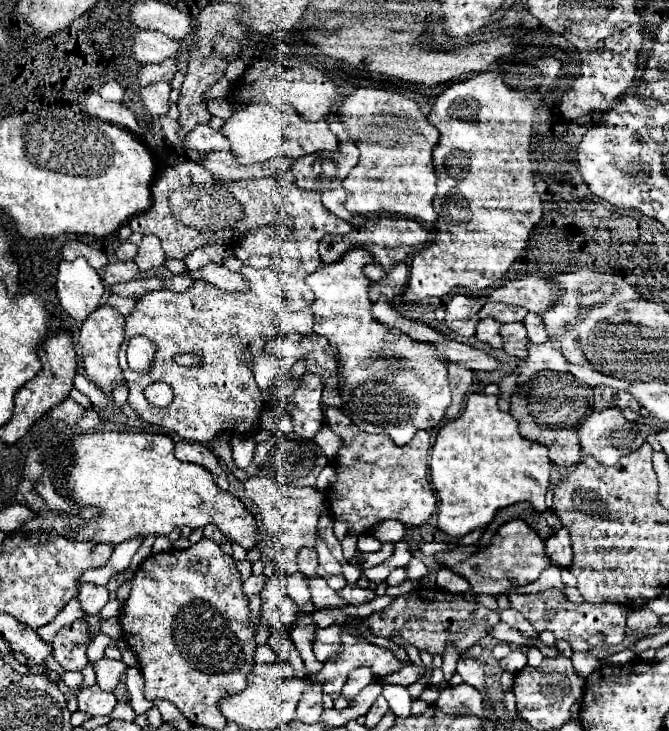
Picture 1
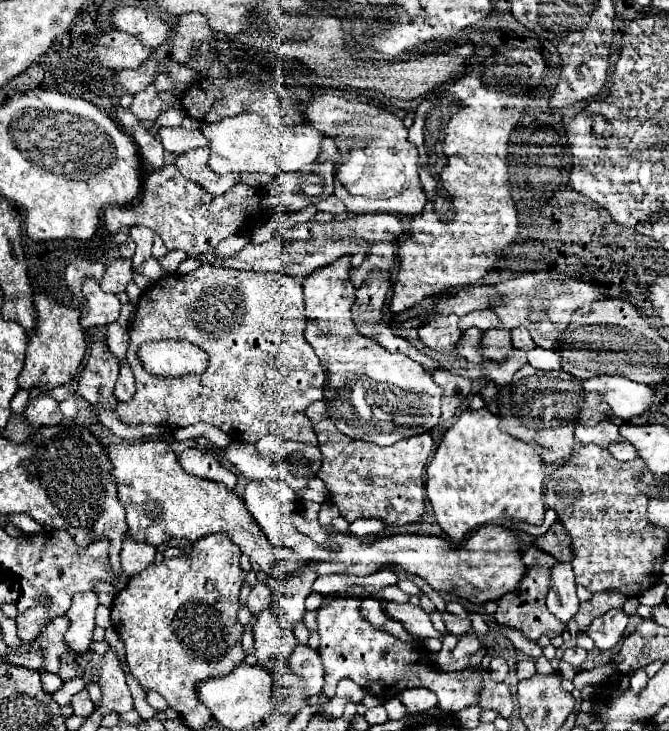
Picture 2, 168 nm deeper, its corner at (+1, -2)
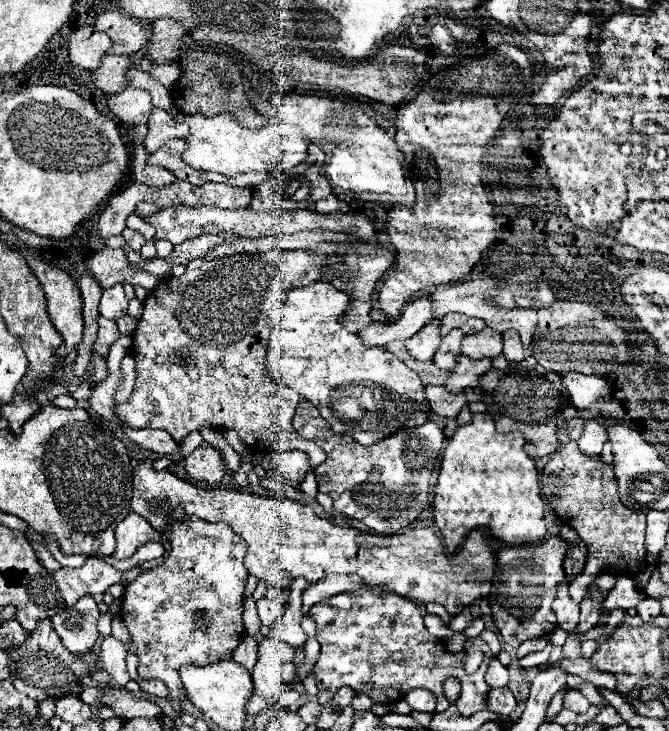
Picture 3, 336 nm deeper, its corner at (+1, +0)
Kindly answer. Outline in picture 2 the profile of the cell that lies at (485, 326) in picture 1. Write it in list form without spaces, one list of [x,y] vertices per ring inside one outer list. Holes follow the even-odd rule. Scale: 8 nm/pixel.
[[[467,328],[467,330],[463,332],[463,338],[461,338],[461,342],[457,344],[455,352],[461,354],[461,356],[465,356],[469,362],[483,364],[483,362],[485,362],[485,356],[483,356],[481,338],[483,338],[483,330]]]

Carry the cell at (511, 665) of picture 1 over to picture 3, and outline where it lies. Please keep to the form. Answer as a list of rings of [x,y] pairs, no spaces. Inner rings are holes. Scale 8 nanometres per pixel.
[[[493,658],[487,672],[485,672],[485,682],[491,686],[491,688],[499,688],[499,686],[507,686],[509,682],[509,670],[497,660]]]

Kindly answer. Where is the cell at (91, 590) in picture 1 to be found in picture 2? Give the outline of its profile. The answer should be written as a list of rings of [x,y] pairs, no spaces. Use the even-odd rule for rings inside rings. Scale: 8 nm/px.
[[[81,592],[75,594],[73,604],[67,612],[71,626],[67,630],[67,646],[77,654],[85,654],[91,644],[91,634],[95,628],[95,612],[97,612],[97,592]]]

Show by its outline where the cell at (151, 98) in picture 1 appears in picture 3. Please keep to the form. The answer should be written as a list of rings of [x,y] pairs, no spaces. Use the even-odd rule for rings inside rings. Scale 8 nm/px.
[[[127,86],[119,94],[107,98],[107,108],[123,124],[147,124],[153,106],[149,92]]]

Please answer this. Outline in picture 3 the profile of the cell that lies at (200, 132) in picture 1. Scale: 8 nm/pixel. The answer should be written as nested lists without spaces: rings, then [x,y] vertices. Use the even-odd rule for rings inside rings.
[[[153,108],[151,118],[147,122],[147,128],[149,128],[149,132],[143,140],[143,146],[147,148],[147,152],[155,152],[155,148],[159,148],[159,144],[163,144],[171,138],[185,138],[187,136],[187,124],[175,122],[161,108]]]

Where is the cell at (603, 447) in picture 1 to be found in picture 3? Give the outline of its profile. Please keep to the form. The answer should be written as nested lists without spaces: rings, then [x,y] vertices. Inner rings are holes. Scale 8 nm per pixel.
[[[587,420],[583,426],[583,434],[581,440],[577,442],[579,450],[587,456],[599,456],[603,444],[607,442],[607,430],[603,424],[595,422],[595,420]]]

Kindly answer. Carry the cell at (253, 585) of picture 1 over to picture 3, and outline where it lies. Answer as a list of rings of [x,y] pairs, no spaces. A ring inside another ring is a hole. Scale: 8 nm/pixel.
[[[265,596],[265,598],[257,600],[257,610],[259,610],[261,622],[271,628],[271,626],[275,626],[279,622],[279,616],[283,614],[285,606],[283,606],[283,602],[277,602],[277,600]]]

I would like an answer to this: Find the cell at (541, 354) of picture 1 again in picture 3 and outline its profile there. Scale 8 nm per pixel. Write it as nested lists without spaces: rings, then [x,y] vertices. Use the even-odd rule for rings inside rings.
[[[457,356],[457,366],[451,370],[451,376],[443,384],[447,392],[457,394],[465,388],[475,388],[479,378],[491,368],[491,360],[471,360],[467,356]]]

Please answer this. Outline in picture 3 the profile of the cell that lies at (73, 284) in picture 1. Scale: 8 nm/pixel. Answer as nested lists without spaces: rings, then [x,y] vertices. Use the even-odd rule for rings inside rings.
[[[115,284],[113,288],[103,290],[101,304],[99,304],[99,312],[105,318],[117,320],[117,318],[125,316],[127,314],[127,306],[129,306],[129,300],[125,298],[125,292],[123,292],[123,286],[121,284]]]

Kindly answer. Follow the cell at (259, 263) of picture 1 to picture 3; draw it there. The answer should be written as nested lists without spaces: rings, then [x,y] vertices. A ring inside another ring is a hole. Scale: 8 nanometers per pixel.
[[[315,282],[287,293],[281,294],[279,300],[273,300],[270,306],[270,315],[274,316],[265,364],[275,382],[293,388],[301,398],[309,400],[321,412],[331,428],[353,436],[361,444],[373,444],[375,440],[395,434],[401,428],[413,428],[429,420],[429,404],[423,396],[425,386],[421,384],[419,374],[409,370],[401,360],[395,358],[395,354],[383,348],[365,348],[355,334],[341,326],[339,318],[347,308],[347,294],[335,290],[329,282]],[[279,358],[291,360],[291,368],[279,368]]]

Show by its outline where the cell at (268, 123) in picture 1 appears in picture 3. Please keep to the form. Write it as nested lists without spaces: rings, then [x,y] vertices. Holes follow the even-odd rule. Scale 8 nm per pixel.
[[[179,114],[177,122],[189,126],[189,136],[185,138],[187,150],[181,154],[183,162],[187,162],[195,170],[211,170],[223,176],[237,176],[243,172],[281,172],[299,166],[307,158],[307,142],[299,137],[296,126],[280,122],[265,126],[239,126],[231,116],[203,116],[203,114]]]

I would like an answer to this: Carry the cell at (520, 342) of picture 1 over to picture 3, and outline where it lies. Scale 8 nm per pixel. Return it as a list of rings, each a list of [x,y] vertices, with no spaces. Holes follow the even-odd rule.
[[[483,328],[477,334],[465,336],[461,352],[469,358],[495,358],[503,350],[503,336],[493,328]]]

